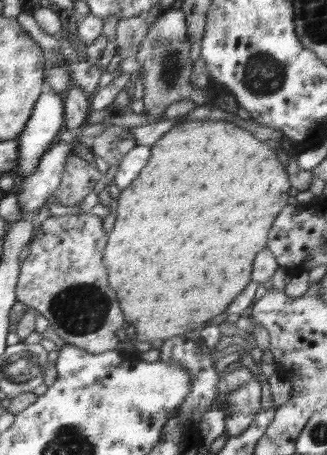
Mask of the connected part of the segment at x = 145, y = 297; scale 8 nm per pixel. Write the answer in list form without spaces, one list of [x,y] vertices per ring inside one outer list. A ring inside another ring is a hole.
[[[196,120],[175,124],[153,146],[152,156],[141,169],[139,177],[121,191],[117,199],[117,216],[110,236],[111,244],[107,244],[107,264],[111,264],[111,284],[115,284],[115,292],[119,292],[119,300],[123,300],[123,312],[127,312],[127,320],[135,328],[135,336],[131,332],[131,341],[151,342],[153,340],[167,340],[184,335],[195,329],[201,329],[202,324],[215,318],[237,298],[239,292],[252,281],[251,266],[257,252],[262,252],[267,244],[267,234],[275,217],[286,207],[287,200],[267,200],[267,198],[289,198],[289,178],[283,170],[275,152],[259,142],[249,130],[243,129],[227,121]]]

